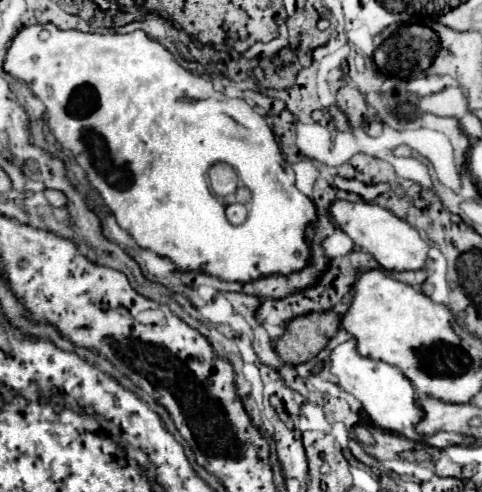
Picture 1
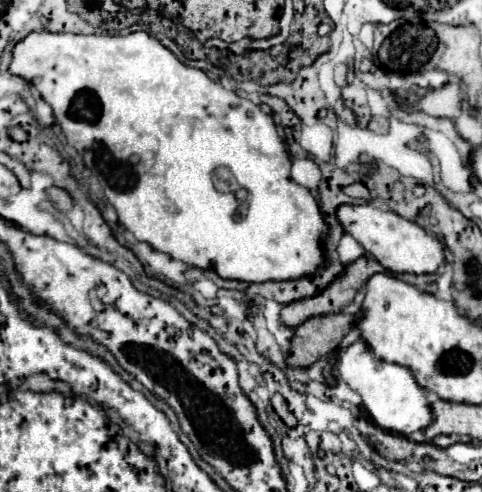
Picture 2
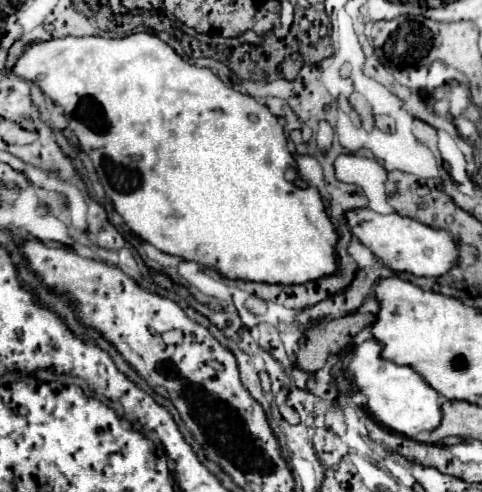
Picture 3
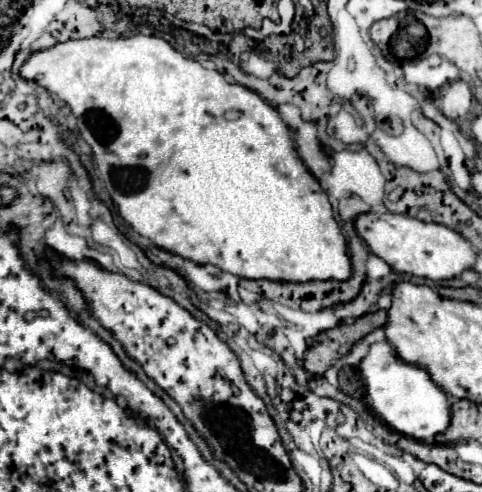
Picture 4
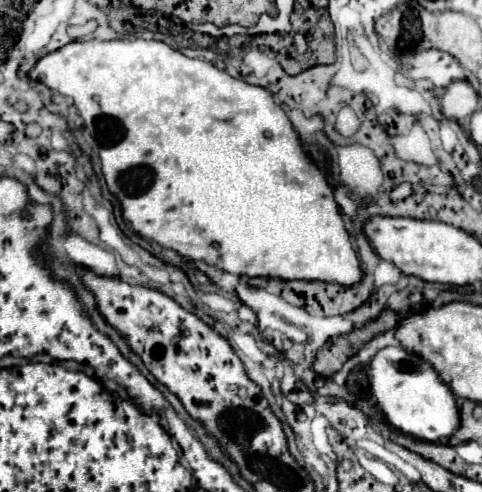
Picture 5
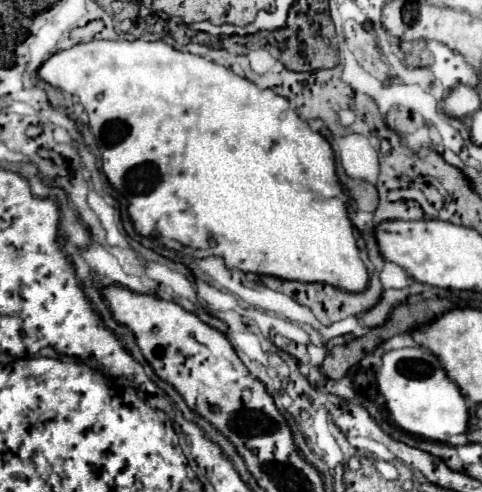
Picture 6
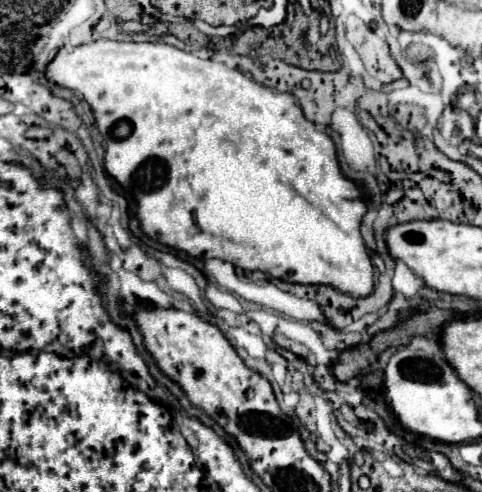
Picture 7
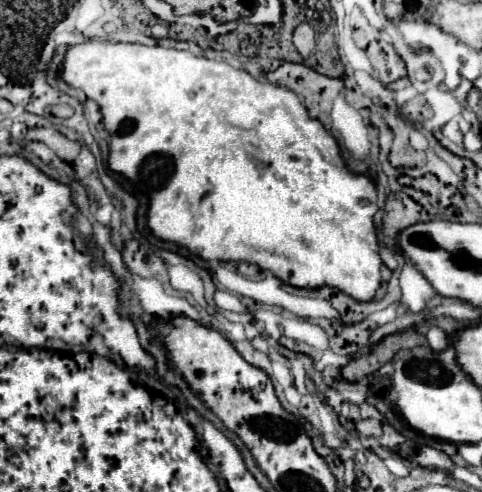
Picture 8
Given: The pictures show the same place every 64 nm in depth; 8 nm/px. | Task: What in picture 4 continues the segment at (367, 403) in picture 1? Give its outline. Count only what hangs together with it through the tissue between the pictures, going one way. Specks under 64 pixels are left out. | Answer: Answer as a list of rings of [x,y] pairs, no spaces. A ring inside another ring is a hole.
[[[372,344],[368,356],[360,362],[360,374],[366,382],[366,392],[372,400],[374,412],[396,432],[416,440],[428,440],[448,430],[452,420],[448,394],[432,380],[426,368],[400,360],[392,344]]]

